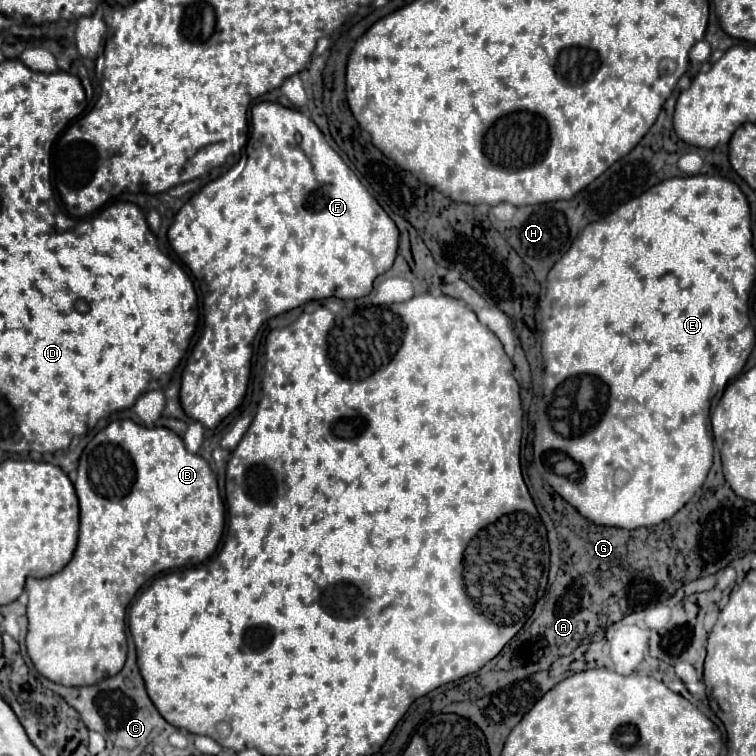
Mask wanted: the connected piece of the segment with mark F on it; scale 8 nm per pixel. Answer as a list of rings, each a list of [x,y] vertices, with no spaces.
[[[259,102],[259,104],[255,104],[255,106],[251,108],[251,140],[247,142],[247,166],[245,166],[245,170],[241,172],[241,176],[239,176],[233,184],[227,184],[223,178],[217,178],[217,180],[209,182],[207,186],[203,186],[203,188],[201,188],[201,190],[199,190],[199,192],[197,192],[197,194],[195,194],[195,196],[181,208],[181,210],[179,210],[179,214],[175,216],[175,222],[173,222],[171,228],[169,228],[169,244],[171,244],[171,248],[177,252],[177,256],[189,266],[189,270],[193,272],[193,276],[199,280],[199,288],[201,288],[201,294],[203,294],[203,318],[205,318],[205,328],[203,328],[203,334],[201,334],[199,342],[195,344],[191,356],[187,358],[187,366],[185,366],[185,370],[183,370],[183,382],[181,382],[181,406],[183,406],[185,414],[191,416],[193,420],[199,420],[199,422],[201,422],[203,426],[207,426],[207,428],[215,428],[223,418],[227,418],[227,416],[229,416],[229,414],[243,402],[243,396],[245,396],[245,392],[247,392],[249,372],[251,372],[251,356],[253,356],[251,344],[253,344],[253,338],[255,338],[255,334],[259,332],[259,328],[261,328],[269,318],[273,318],[273,316],[277,316],[277,314],[283,314],[283,312],[289,312],[289,310],[297,308],[297,306],[303,306],[303,304],[307,304],[307,302],[311,302],[311,300],[323,300],[323,298],[329,298],[329,296],[335,296],[335,298],[341,298],[341,300],[367,296],[367,294],[373,290],[373,282],[375,282],[375,278],[381,276],[385,270],[391,268],[391,264],[393,264],[393,260],[395,260],[395,256],[397,256],[397,242],[399,242],[399,230],[397,230],[395,222],[387,216],[387,212],[379,206],[379,202],[369,194],[369,190],[361,184],[361,180],[349,170],[349,166],[343,162],[343,158],[341,158],[341,156],[339,156],[339,154],[325,142],[321,130],[315,126],[315,122],[313,122],[311,118],[307,118],[307,116],[305,116],[303,112],[299,112],[299,110],[285,108],[285,106],[277,104],[277,102]]]

